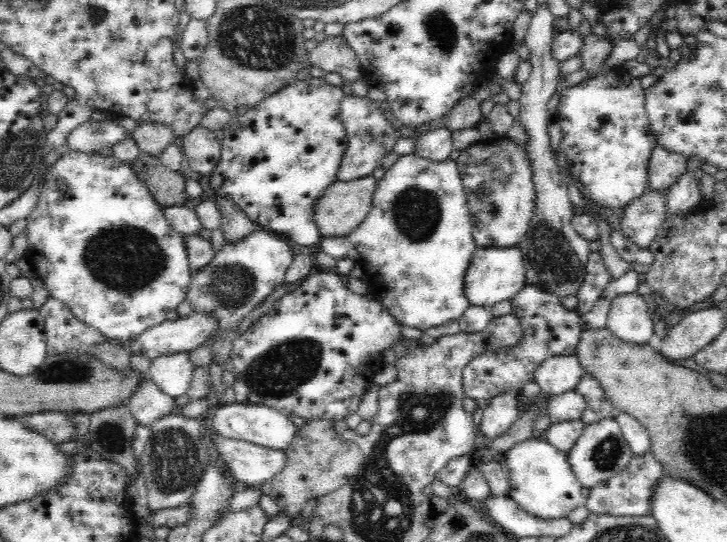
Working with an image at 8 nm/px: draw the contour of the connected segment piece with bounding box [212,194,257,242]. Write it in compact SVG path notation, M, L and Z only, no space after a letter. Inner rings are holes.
M214 194L212 197L220 211L220 231L227 242L238 242L257 229L245 213L230 198Z

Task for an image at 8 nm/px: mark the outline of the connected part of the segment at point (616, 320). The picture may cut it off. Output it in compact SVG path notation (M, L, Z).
M637 292L617 296L607 313L605 328L630 344L652 344L654 321L648 300Z

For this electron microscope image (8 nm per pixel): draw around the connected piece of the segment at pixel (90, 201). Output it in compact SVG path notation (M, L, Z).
M65 150L65 153L47 170L45 181L39 192L39 199L34 210L23 220L20 225L26 233L28 249L24 257L32 263L35 272L43 281L49 295L66 304L75 318L81 320L87 326L94 327L99 334L118 340L130 340L138 337L146 329L152 328L164 322L168 311L176 309L178 304L185 300L186 288L190 285L191 268L186 257L186 247L182 234L174 230L165 216L162 215L162 206L150 195L148 187L138 176L134 175L129 163L104 157L98 153L85 153Z

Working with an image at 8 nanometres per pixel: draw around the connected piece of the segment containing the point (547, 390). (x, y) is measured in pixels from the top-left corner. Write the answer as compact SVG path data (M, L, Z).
M550 355L534 374L541 392L551 397L573 390L580 381L582 370L579 358L574 355Z

